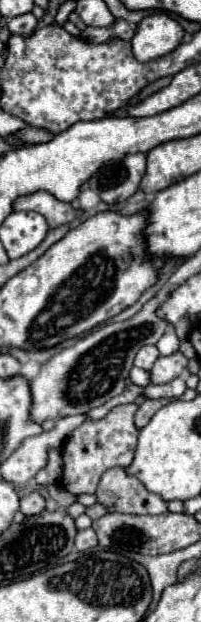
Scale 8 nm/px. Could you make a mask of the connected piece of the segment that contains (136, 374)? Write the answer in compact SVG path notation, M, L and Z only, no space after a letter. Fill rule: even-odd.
M132 367L132 371L130 371L130 381L136 383L136 385L142 385L142 387L146 387L146 385L152 383L152 381L150 381L150 373L144 371L144 369L138 369L138 367Z

